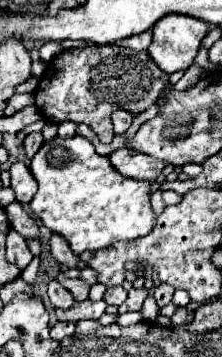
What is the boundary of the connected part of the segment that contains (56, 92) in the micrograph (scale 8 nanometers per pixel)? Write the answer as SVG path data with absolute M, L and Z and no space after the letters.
M92 46L74 48L60 52L52 62L48 62L46 72L34 92L36 108L46 122L74 122L88 124L100 138L100 142L110 144L114 138L110 114L114 110L128 110L140 114L150 108L162 88L168 84L168 74L164 74L148 52L134 52L122 46Z

